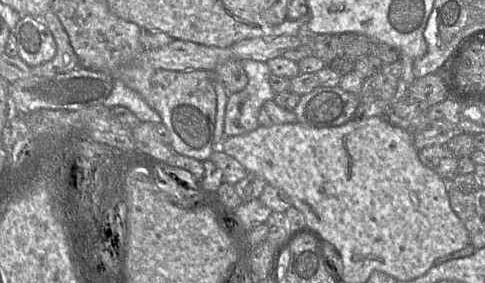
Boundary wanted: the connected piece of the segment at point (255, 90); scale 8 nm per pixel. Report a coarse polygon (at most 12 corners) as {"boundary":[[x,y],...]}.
{"boundary":[[243,60],[251,100],[274,100],[267,62]]}

